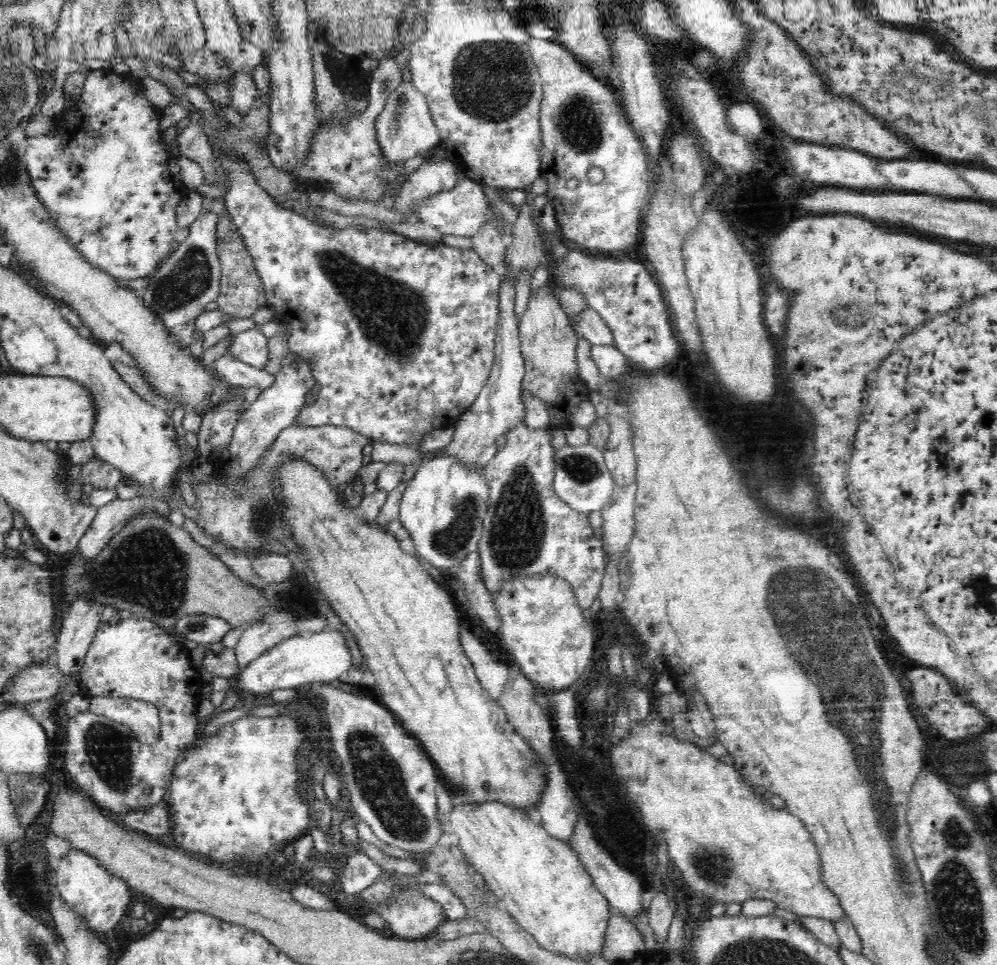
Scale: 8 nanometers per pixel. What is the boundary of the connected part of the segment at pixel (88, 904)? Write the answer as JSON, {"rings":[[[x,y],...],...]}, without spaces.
{"rings":[[[72,847],[66,856],[54,861],[55,883],[60,895],[68,901],[70,907],[80,911],[93,931],[112,932],[128,912],[132,902],[130,885],[108,871],[96,857],[90,853]]]}

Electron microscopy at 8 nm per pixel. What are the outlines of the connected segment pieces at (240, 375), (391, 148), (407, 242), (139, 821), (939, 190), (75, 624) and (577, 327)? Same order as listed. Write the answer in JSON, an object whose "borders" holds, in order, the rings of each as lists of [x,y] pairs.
{"borders":[[[[227,353],[216,359],[210,367],[222,377],[222,381],[240,386],[243,390],[259,388],[263,391],[274,384],[275,375],[266,369],[260,370],[239,360],[234,360]]],[[[402,81],[390,94],[385,110],[377,119],[376,137],[392,163],[400,159],[408,160],[417,154],[429,154],[436,145],[440,144],[439,132],[429,111],[426,97],[416,89],[414,81]]],[[[228,147],[217,152],[217,162],[221,166],[223,178],[229,183],[225,198],[225,208],[233,218],[236,231],[241,235],[243,244],[253,259],[255,269],[263,282],[265,299],[269,307],[275,310],[276,318],[290,328],[287,339],[289,349],[312,361],[312,374],[319,385],[318,399],[313,405],[305,405],[296,417],[298,426],[324,427],[327,425],[348,427],[354,432],[371,440],[386,440],[396,444],[410,444],[415,450],[419,448],[423,436],[431,430],[455,424],[460,415],[472,406],[478,393],[490,376],[495,359],[495,332],[497,323],[497,290],[501,283],[500,270],[488,265],[474,250],[463,250],[439,242],[434,246],[417,243],[401,234],[380,228],[322,227],[312,223],[302,213],[286,209],[272,199],[266,189],[258,183],[258,177],[252,171],[252,163],[244,155],[232,153]]],[[[165,801],[141,809],[132,809],[122,817],[128,827],[148,832],[148,835],[156,838],[165,835],[171,829],[172,813],[170,805]]],[[[890,160],[880,162],[880,171],[894,183],[894,190],[912,190],[918,194],[938,194],[959,200],[980,200],[980,193],[958,169],[936,162]]],[[[81,597],[68,610],[55,640],[54,663],[65,678],[79,674],[100,626],[99,606]]],[[[592,307],[588,308],[588,310],[582,310],[576,320],[570,320],[570,326],[575,331],[580,331],[593,345],[615,346],[612,329],[600,316],[600,313],[592,309]]]]}

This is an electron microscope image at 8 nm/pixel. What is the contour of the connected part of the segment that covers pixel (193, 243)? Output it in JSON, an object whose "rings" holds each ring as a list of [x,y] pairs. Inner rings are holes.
{"rings":[[[202,209],[199,212],[199,215],[195,218],[195,221],[190,224],[189,226],[189,235],[181,242],[179,243],[178,248],[176,250],[172,251],[171,256],[160,266],[160,268],[153,272],[153,274],[149,277],[150,278],[150,284],[148,284],[145,294],[143,295],[144,301],[146,301],[146,305],[150,305],[156,313],[160,313],[160,317],[164,319],[164,325],[166,325],[166,329],[170,331],[172,334],[176,334],[177,331],[181,330],[188,324],[188,322],[194,321],[202,312],[204,312],[203,308],[205,304],[208,304],[209,302],[216,301],[219,295],[219,286],[221,281],[221,262],[219,260],[218,254],[217,254],[217,242],[218,239],[216,237],[216,224],[218,224],[218,221],[220,219],[220,215],[218,215],[218,212],[212,212],[212,210],[204,210]]]}

